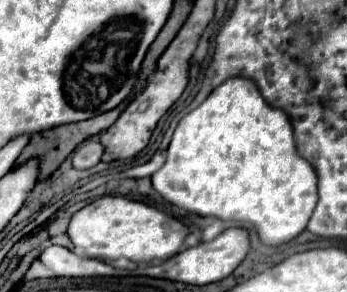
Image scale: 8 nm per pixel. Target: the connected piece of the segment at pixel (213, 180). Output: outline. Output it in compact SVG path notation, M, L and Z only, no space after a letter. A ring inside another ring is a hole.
M237 77L219 85L197 109L179 121L167 149L167 161L151 181L153 189L171 205L201 217L249 223L267 247L277 247L299 237L317 205L317 175L295 149L289 117L281 109L267 105L253 81Z

